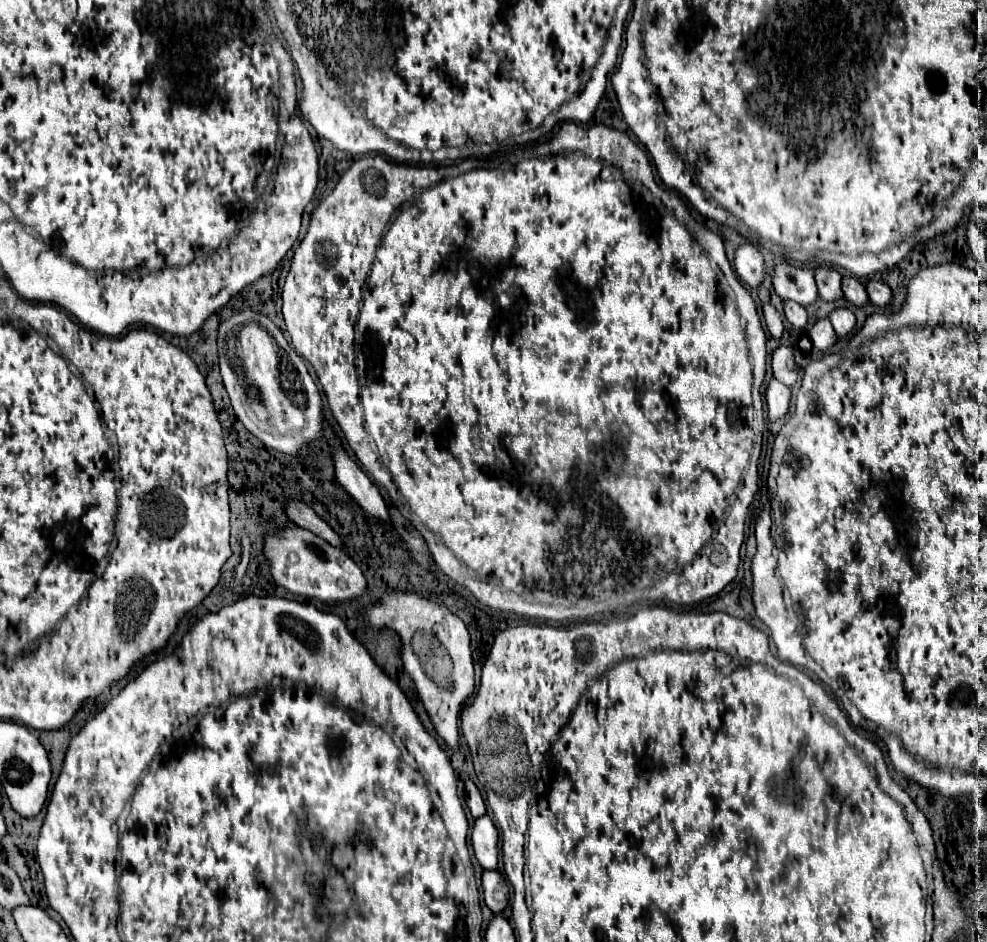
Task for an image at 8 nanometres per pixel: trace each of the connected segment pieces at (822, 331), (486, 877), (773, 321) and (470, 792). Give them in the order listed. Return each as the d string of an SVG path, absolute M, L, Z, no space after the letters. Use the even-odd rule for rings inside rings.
M828 318L818 320L818 322L812 326L812 330L810 330L810 340L812 340L812 344L814 344L816 350L828 350L828 348L834 346L834 342L836 342L836 332L834 332L834 328L832 328L832 324L830 324Z
M484 870L482 872L482 888L484 888L484 902L494 912L500 914L510 898L510 890L506 880L498 870Z
M764 304L762 306L762 316L764 316L764 322L766 322L766 328L770 332L770 336L774 340L780 340L782 332L784 332L784 324L782 324L782 316L776 312L776 308L772 304Z
M466 780L466 804L468 804L474 818L486 814L486 804L484 804L484 800L472 780Z

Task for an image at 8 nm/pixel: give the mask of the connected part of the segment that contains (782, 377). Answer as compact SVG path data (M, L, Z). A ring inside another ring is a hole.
M780 346L772 352L772 374L776 380L784 382L786 386L794 386L798 374L796 374L796 364L790 348Z

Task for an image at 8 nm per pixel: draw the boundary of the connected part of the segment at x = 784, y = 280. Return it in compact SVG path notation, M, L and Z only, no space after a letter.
M778 260L772 270L772 284L782 300L794 300L800 306L808 306L818 298L816 282L810 270Z

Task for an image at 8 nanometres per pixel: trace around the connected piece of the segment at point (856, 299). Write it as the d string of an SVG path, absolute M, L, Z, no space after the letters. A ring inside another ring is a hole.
M844 278L842 280L842 292L844 292L844 298L854 304L854 306L864 306L868 304L868 298L866 298L866 290L864 286L856 280L856 278Z

